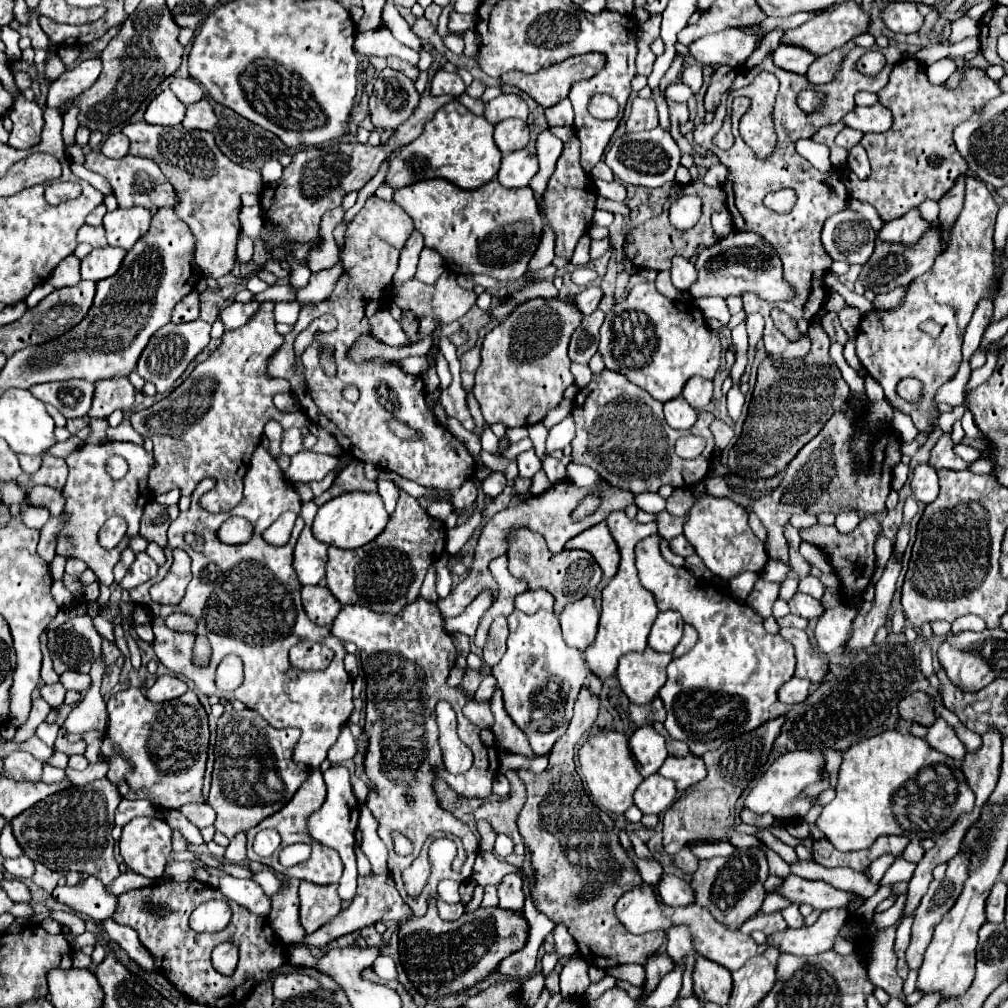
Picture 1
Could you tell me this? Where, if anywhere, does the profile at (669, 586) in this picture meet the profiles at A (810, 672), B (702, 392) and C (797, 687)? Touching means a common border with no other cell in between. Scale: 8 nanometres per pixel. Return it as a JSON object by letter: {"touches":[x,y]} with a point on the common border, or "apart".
{"A":{"touches":[793,648]},"B":"apart","C":{"touches":[781,686]}}

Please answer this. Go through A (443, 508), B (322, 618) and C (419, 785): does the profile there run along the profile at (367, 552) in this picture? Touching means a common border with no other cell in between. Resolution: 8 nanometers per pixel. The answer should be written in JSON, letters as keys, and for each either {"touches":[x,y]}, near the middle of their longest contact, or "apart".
{"A":{"touches":[433,516]},"B":{"touches":[334,596]},"C":{"touches":[377,611]}}

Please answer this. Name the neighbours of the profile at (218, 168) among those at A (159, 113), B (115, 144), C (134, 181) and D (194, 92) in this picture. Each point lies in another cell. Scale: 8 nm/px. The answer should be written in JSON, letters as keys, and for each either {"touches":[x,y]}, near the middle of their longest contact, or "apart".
{"A":{"touches":[157,124]},"B":{"touches":[127,138]},"C":{"touches":[161,172]},"D":"apart"}

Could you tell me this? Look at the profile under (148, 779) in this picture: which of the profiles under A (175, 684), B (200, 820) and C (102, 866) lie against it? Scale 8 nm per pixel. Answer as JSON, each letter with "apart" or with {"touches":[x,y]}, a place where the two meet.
{"A":{"touches":[166,700]},"B":{"touches":[192,802]},"C":{"touches":[115,786]}}

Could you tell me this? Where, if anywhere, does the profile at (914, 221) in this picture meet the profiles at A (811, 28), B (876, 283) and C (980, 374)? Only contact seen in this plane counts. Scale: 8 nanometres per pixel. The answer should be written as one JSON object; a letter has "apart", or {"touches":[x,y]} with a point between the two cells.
{"A":"apart","B":{"touches":[906,243]},"C":"apart"}

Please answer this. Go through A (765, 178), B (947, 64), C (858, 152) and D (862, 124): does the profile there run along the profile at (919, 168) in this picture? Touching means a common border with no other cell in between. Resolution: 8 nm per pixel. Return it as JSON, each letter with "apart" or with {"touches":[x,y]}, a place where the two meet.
{"A":{"touches":[889,75]},"B":{"touches":[929,79]},"C":{"touches":[868,161]},"D":{"touches":[892,120]}}

